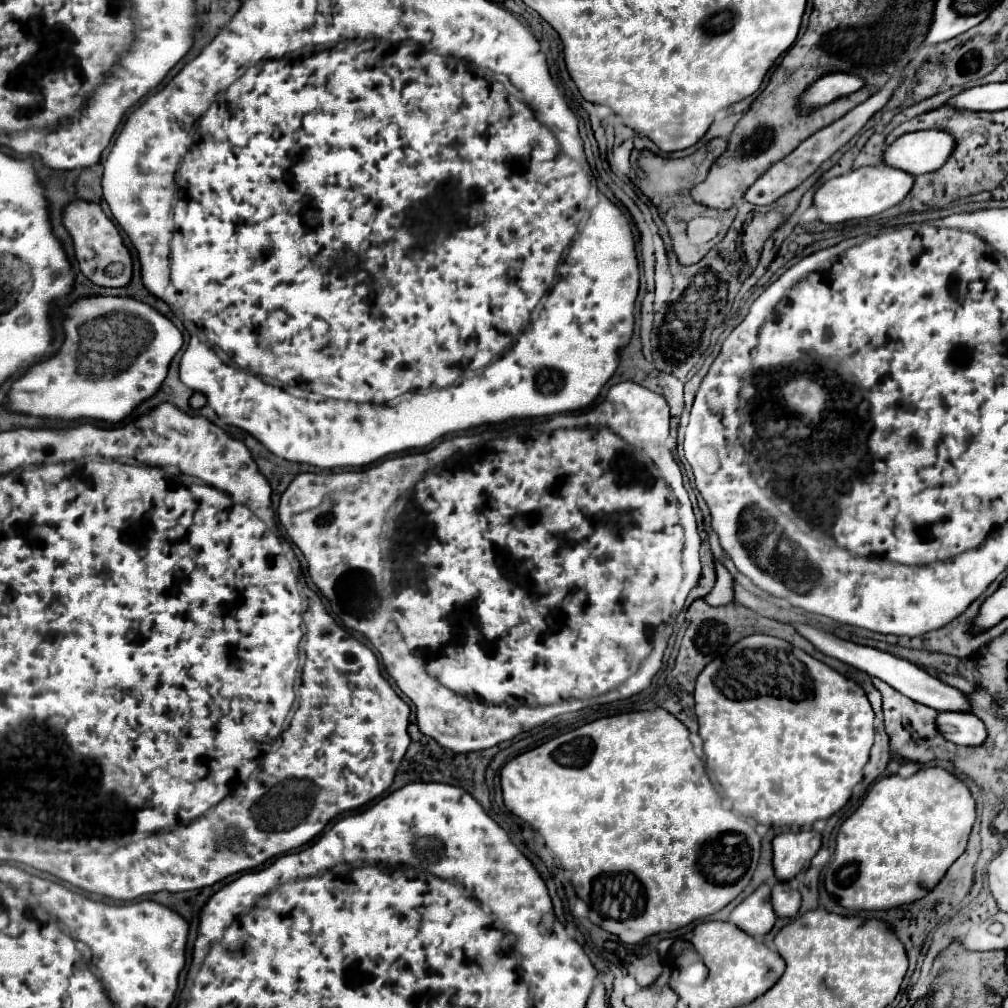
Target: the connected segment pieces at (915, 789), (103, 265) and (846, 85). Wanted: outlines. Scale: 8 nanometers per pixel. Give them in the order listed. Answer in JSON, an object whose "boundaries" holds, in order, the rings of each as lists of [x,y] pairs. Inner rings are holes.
{"boundaries":[[[[925,767],[911,777],[889,775],[879,779],[863,799],[861,807],[841,825],[835,855],[825,867],[827,891],[847,909],[893,909],[925,897],[951,867],[951,861],[967,847],[975,823],[975,799],[965,781],[943,767]]],[[[83,199],[71,201],[63,209],[63,227],[73,239],[75,259],[81,265],[81,273],[101,287],[123,287],[131,281],[131,257],[125,249],[117,227],[109,221],[103,209],[97,203],[89,203]],[[115,265],[115,267],[113,267]],[[115,269],[115,273],[113,273]]],[[[829,73],[815,81],[811,89],[803,95],[803,111],[811,111],[819,105],[827,105],[829,101],[835,101],[841,95],[855,93],[859,87],[863,87],[863,79],[849,73]]]]}

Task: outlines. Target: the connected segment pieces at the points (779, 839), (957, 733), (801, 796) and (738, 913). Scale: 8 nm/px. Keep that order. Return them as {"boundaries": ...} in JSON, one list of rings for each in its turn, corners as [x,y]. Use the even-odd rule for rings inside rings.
{"boundaries":[[[[799,831],[799,833],[781,833],[773,839],[773,867],[779,881],[789,881],[797,873],[807,871],[811,857],[821,847],[821,833]]],[[[939,713],[937,729],[947,741],[963,747],[979,747],[987,739],[983,721],[977,719],[973,713]]],[[[749,635],[749,637],[739,639],[723,657],[717,657],[699,673],[697,683],[695,683],[695,715],[699,723],[699,737],[703,739],[707,767],[713,769],[719,785],[725,791],[725,797],[733,803],[735,811],[769,827],[813,825],[815,821],[829,819],[835,811],[839,811],[849,801],[853,787],[863,779],[863,767],[869,761],[869,751],[873,745],[873,731],[875,731],[873,727],[875,713],[867,701],[867,695],[855,681],[851,681],[849,677],[843,677],[839,671],[817,661],[815,657],[793,647],[791,643],[779,637],[771,637],[771,635]]],[[[761,885],[751,893],[745,901],[741,901],[733,911],[729,921],[749,933],[751,937],[761,939],[765,933],[771,931],[777,915],[771,905],[771,887]]]]}

